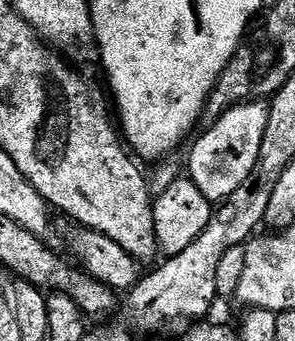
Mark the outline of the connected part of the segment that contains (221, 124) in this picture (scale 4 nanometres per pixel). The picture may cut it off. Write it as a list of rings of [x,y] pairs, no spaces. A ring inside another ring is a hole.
[[[249,99],[242,104],[233,105],[226,109],[225,113],[212,122],[213,126],[198,139],[189,153],[189,169],[187,176],[207,195],[207,199],[214,203],[220,203],[226,197],[230,197],[236,189],[251,175],[255,163],[259,157],[259,147],[263,145],[263,131],[267,131],[267,115],[269,114],[268,104],[261,99]]]

